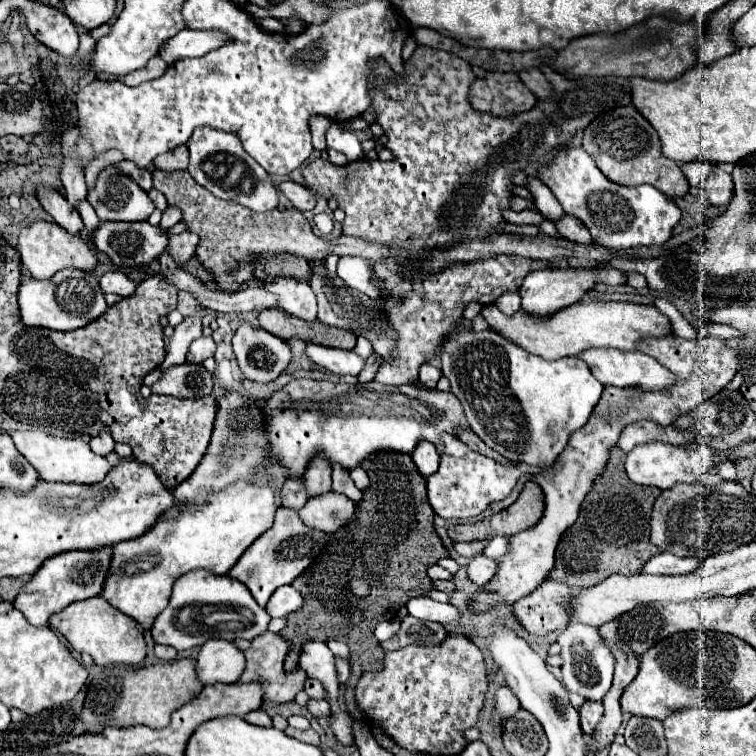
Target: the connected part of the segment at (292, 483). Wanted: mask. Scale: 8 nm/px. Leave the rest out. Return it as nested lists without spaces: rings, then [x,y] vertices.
[[[288,479],[282,487],[282,507],[290,507],[294,511],[300,511],[308,501],[308,495],[304,491],[302,479]]]

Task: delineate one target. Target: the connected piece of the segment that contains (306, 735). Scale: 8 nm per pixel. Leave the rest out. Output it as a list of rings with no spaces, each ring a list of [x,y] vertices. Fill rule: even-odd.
[[[286,727],[284,731],[288,737],[294,737],[302,743],[310,743],[310,745],[320,745],[320,735],[314,731],[314,729],[306,729],[306,731],[298,731],[294,727]]]

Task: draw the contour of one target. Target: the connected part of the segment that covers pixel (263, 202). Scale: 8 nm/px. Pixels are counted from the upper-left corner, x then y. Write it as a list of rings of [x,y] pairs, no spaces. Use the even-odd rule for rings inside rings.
[[[198,127],[194,129],[186,147],[190,151],[188,173],[218,199],[228,199],[254,211],[272,211],[278,207],[278,191],[272,185],[270,175],[244,151],[240,139],[234,133]]]

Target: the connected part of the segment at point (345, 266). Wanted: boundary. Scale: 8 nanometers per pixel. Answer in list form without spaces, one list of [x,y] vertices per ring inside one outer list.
[[[340,257],[338,259],[338,277],[348,285],[372,299],[378,299],[378,279],[372,275],[372,267],[362,257]]]

